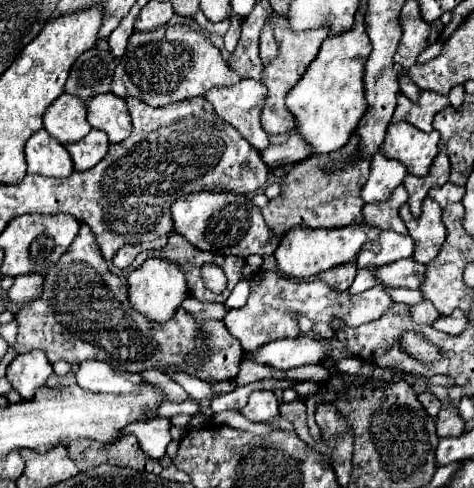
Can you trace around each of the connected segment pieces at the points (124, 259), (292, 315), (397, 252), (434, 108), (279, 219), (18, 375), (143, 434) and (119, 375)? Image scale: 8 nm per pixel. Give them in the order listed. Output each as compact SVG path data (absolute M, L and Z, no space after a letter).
M122 246L116 254L114 254L114 258L112 258L112 264L116 266L116 268L128 268L130 264L134 262L134 246Z
M260 272L260 282L254 282L254 276L246 278L250 282L250 296L244 308L230 310L224 323L236 340L244 346L244 350L254 350L260 348L266 342L272 340L282 340L282 338L298 338L300 336L300 326L298 318L308 312L308 318L312 320L312 330L308 332L310 338L314 340L326 340L330 342L334 336L330 332L330 320L332 318L342 318L344 322L354 322L354 326L360 326L364 322L372 322L382 312L392 304L390 296L376 286L370 288L362 294L350 294L350 292L336 292L332 290L326 282L314 280L314 282L298 282L290 280L278 272Z
M382 230L380 236L372 242L366 242L366 248L357 257L357 268L376 268L402 258L410 258L414 252L414 240L410 236Z
M422 90L420 92L420 100L418 102L410 102L406 96L398 96L398 106L394 112L394 122L410 122L414 124L418 130L422 132L432 132L432 120L438 112L442 112L444 108L450 106L448 96L430 92L430 90Z
M356 134L352 136L346 148L332 152L330 156L312 156L298 162L284 178L282 178L282 192L274 200L270 200L262 208L262 216L268 228L282 238L294 226L308 226L308 228L340 228L346 224L354 224L362 218L364 200L360 196L362 186L368 180L370 160L354 158L358 154Z
M42 352L18 354L6 370L6 378L12 388L18 390L18 394L26 400L30 400L34 392L46 384L50 374L52 364L46 360L46 356L42 356Z
M156 416L150 422L130 424L128 432L138 438L140 448L150 456L160 460L166 454L166 446L170 442L170 420Z
M84 360L76 370L76 380L92 392L134 392L138 384L146 384L142 376L114 370L100 360Z

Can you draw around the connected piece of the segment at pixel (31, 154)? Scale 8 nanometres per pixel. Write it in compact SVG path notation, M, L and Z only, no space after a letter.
M38 130L26 144L26 160L30 174L66 178L74 172L72 158L64 144L52 138L46 130Z

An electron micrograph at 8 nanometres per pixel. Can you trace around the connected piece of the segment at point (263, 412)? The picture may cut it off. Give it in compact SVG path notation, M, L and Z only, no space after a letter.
M256 390L250 394L248 404L240 410L250 422L270 422L278 416L280 402L270 390Z

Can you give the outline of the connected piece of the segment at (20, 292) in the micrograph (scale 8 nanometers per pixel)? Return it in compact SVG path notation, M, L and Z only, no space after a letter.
M44 274L16 276L12 288L8 290L8 296L16 304L26 304L42 294L42 282L44 282Z

